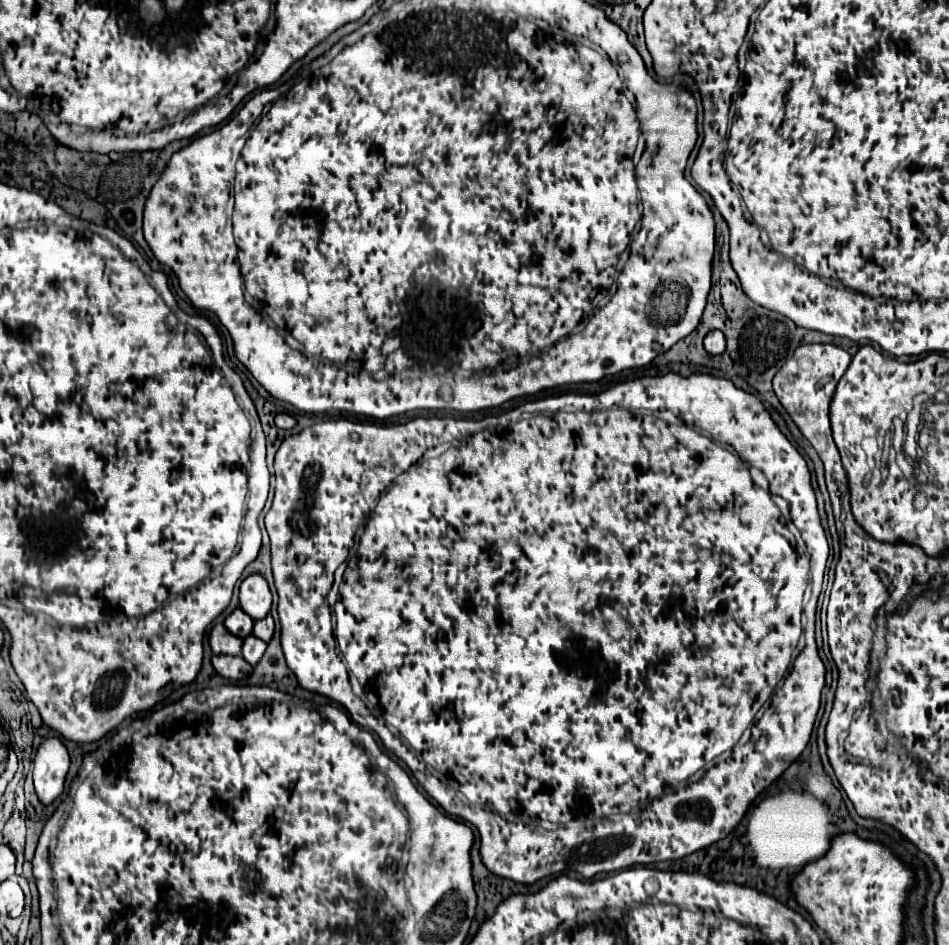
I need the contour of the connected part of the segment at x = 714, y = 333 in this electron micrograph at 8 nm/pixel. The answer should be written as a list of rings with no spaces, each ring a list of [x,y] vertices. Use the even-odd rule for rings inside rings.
[[[710,330],[704,338],[704,348],[708,354],[722,354],[726,348],[726,336],[718,330]]]

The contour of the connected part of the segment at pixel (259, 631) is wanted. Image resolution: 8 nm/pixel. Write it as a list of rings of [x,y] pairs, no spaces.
[[[268,614],[266,618],[256,620],[252,634],[254,634],[256,638],[264,640],[264,642],[270,642],[270,638],[272,638],[272,634],[274,634],[274,620],[272,620],[272,616]]]

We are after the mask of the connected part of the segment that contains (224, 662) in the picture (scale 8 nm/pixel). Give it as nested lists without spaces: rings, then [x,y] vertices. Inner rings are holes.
[[[212,656],[212,666],[222,678],[242,680],[252,672],[252,666],[246,664],[242,656]]]

